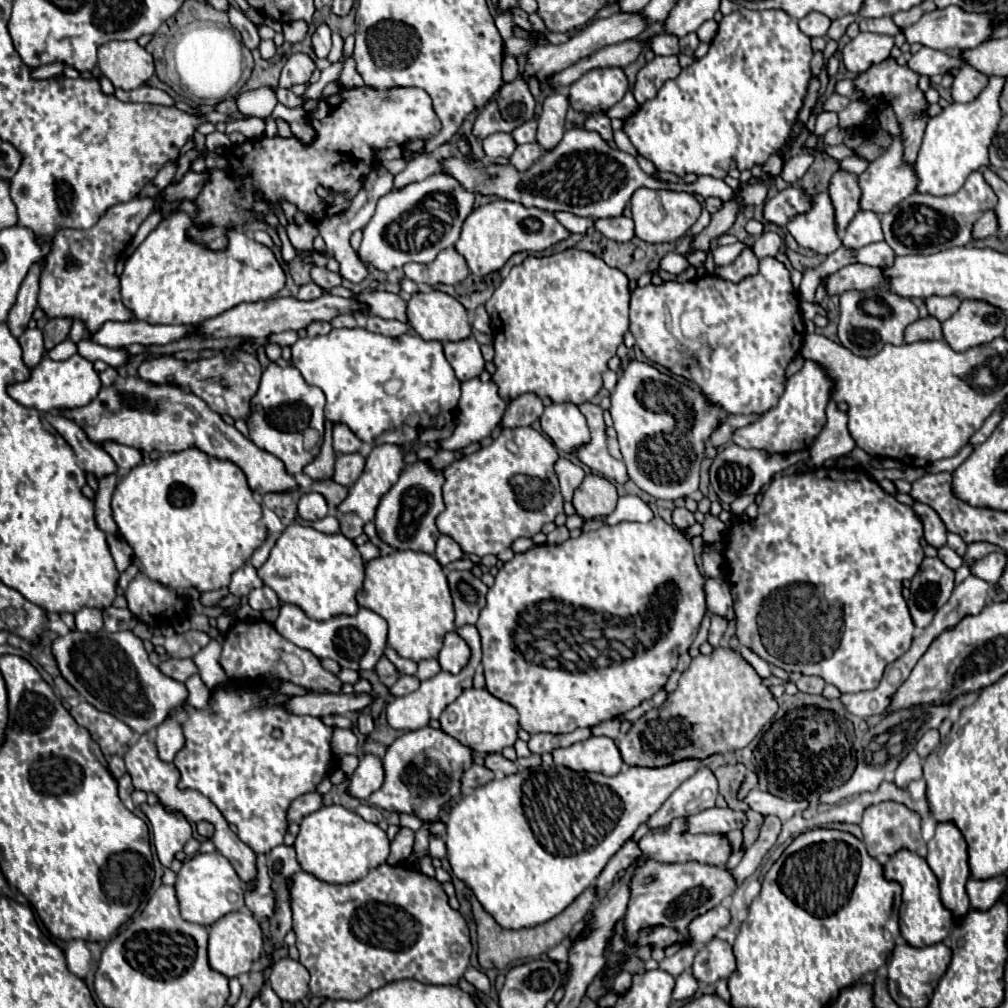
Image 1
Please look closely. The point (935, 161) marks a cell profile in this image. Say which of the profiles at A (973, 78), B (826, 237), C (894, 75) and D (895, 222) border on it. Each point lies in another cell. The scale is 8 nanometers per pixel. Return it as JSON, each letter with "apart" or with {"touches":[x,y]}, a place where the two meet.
{"A":{"touches":[975,98]},"B":"apart","C":{"touches":[921,140]},"D":{"touches":[949,194]}}

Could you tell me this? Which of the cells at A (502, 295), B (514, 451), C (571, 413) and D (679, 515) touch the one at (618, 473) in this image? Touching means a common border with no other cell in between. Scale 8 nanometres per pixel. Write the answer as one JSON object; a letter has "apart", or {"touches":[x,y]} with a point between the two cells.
{"A":{"touches":[585,401]},"B":"apart","C":{"touches":[587,427]},"D":"apart"}

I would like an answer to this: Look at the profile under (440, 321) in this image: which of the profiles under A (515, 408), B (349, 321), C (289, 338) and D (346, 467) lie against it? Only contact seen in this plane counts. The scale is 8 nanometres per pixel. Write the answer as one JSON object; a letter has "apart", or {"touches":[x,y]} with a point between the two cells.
{"A":"apart","B":"apart","C":"apart","D":"apart"}

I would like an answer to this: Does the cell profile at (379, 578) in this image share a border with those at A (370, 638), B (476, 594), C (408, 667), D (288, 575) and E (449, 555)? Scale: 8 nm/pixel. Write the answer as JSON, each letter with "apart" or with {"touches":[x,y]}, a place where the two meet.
{"A":{"touches":[382,618]},"B":{"touches":[451,598]},"C":{"touches":[401,655]},"D":{"touches":[361,587]},"E":{"touches":[438,561]}}

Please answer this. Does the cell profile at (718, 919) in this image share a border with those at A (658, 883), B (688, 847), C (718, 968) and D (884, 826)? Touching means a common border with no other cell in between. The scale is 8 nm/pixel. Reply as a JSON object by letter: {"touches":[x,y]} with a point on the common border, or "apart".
{"A":{"touches":[701,914]},"B":"apart","C":{"touches":[708,941]},"D":"apart"}

